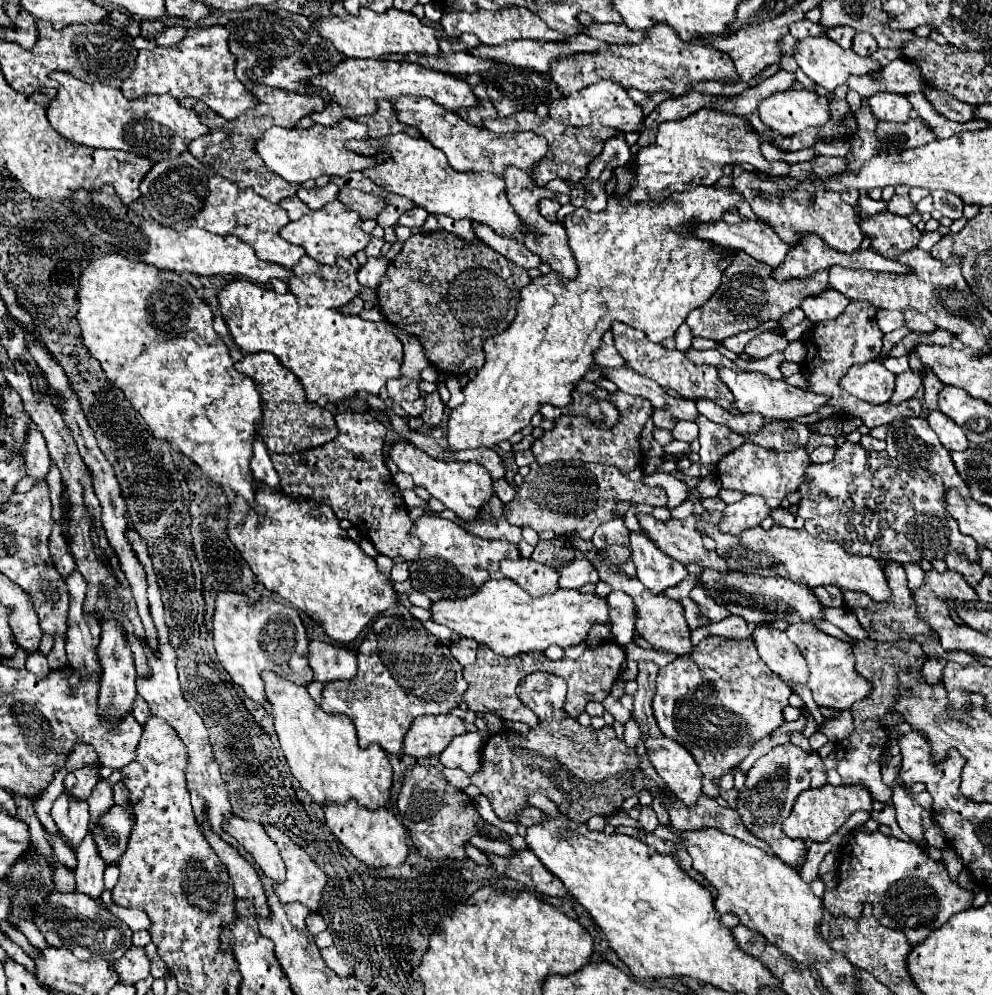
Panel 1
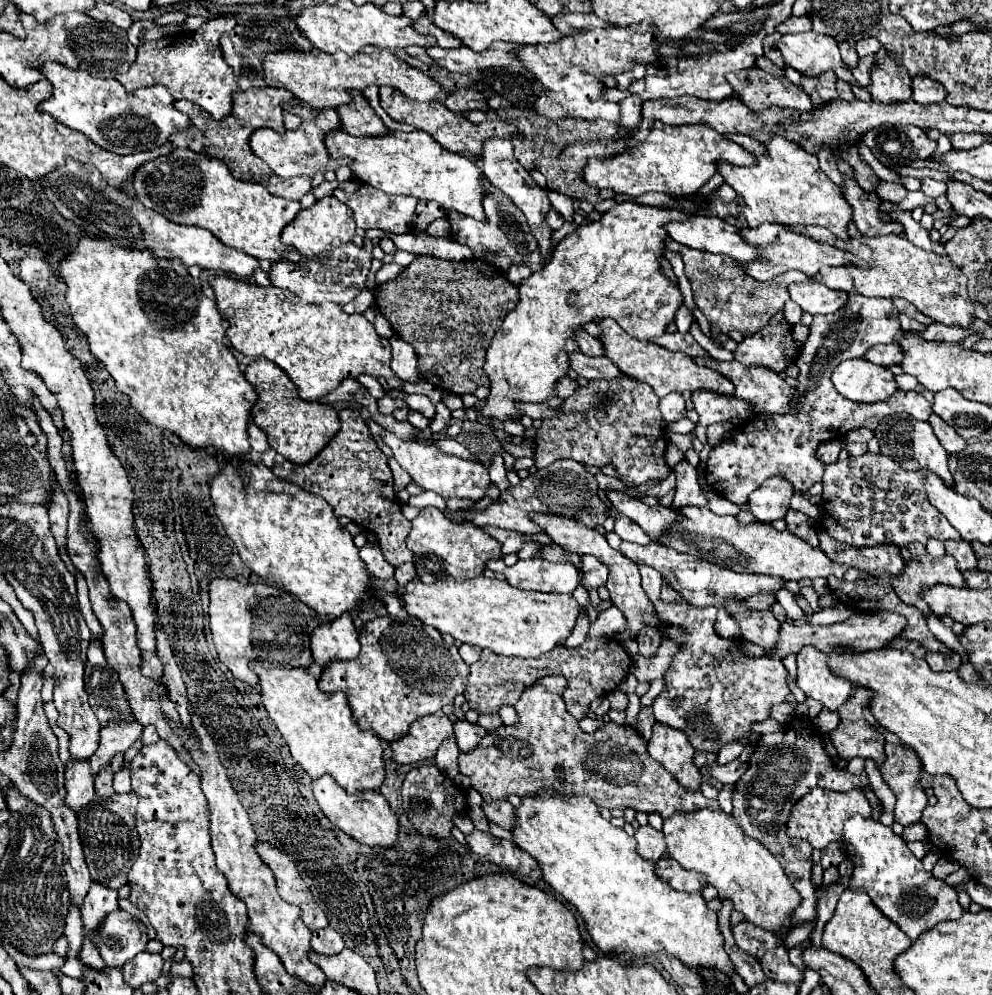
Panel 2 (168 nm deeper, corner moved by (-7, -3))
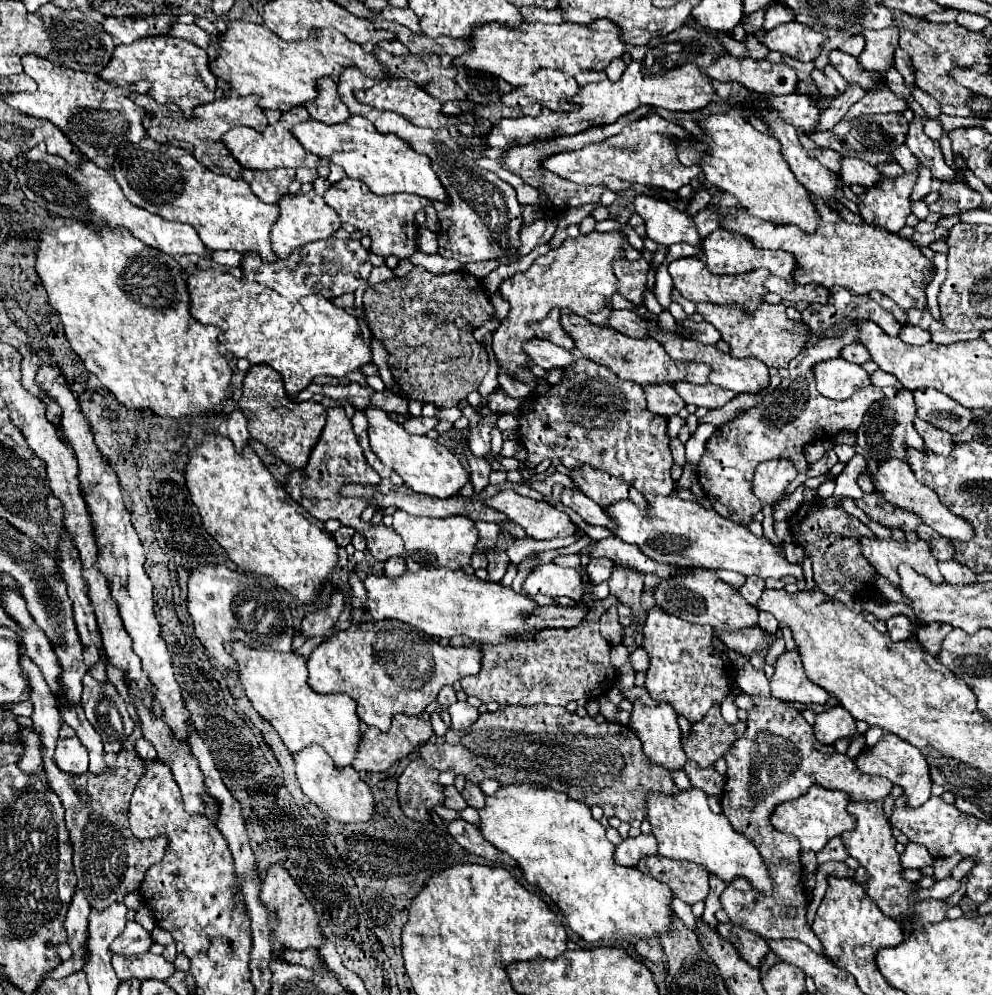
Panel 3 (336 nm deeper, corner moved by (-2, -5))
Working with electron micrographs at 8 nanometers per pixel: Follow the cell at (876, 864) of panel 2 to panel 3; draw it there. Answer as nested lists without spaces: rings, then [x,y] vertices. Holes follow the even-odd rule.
[[[862,801],[862,803],[852,803],[848,805],[848,811],[856,817],[856,825],[852,831],[842,833],[842,843],[848,851],[850,857],[858,859],[860,867],[864,867],[868,871],[868,881],[866,881],[866,893],[870,897],[874,897],[874,901],[878,903],[878,907],[892,917],[894,921],[902,923],[902,919],[912,921],[912,931],[916,931],[918,927],[926,925],[926,923],[940,923],[946,919],[946,911],[950,907],[959,905],[962,897],[965,896],[967,876],[961,879],[961,886],[954,895],[950,896],[946,901],[942,899],[914,899],[914,893],[920,889],[918,885],[910,883],[908,879],[904,879],[902,875],[902,863],[900,863],[900,855],[896,851],[896,839],[892,835],[892,827],[888,823],[888,819],[884,817],[882,811],[882,801]]]

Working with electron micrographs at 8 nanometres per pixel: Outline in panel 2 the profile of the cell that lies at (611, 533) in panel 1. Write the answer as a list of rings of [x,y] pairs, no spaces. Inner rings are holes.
[[[639,567],[643,577],[643,589],[651,599],[655,613],[663,625],[661,637],[669,641],[679,641],[683,655],[675,655],[671,661],[669,671],[663,675],[663,691],[653,703],[655,719],[667,723],[675,729],[681,729],[689,735],[695,749],[719,753],[719,749],[735,739],[741,739],[745,733],[751,733],[751,725],[769,717],[769,709],[773,703],[783,703],[789,695],[789,687],[785,683],[785,667],[781,659],[767,659],[767,657],[747,657],[743,655],[741,647],[729,643],[727,639],[719,637],[713,629],[715,625],[715,611],[717,607],[689,607],[687,601],[663,601],[657,591],[657,571],[651,567]]]

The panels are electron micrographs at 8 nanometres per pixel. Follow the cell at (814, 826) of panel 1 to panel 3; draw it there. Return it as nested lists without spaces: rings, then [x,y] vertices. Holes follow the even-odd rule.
[[[812,785],[810,791],[806,795],[802,795],[800,799],[780,803],[774,809],[770,821],[778,831],[798,837],[798,841],[804,849],[820,851],[832,837],[838,837],[844,831],[850,831],[854,827],[854,817],[850,817],[848,809],[846,809],[848,803],[850,803],[850,797],[846,797],[842,791],[830,791],[820,785]]]

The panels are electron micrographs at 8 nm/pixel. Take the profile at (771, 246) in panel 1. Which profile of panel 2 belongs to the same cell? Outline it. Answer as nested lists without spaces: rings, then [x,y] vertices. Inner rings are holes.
[[[693,213],[687,221],[671,221],[663,229],[673,241],[685,247],[727,255],[739,263],[755,259],[755,247],[747,247],[747,243],[739,239],[739,227],[727,225],[719,217]]]

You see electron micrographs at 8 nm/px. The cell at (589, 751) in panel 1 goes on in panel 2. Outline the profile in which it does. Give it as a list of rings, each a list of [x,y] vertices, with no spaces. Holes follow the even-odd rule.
[[[545,677],[527,687],[521,699],[515,703],[517,723],[511,727],[499,727],[487,731],[473,751],[459,753],[459,771],[471,779],[471,787],[481,793],[483,799],[507,799],[507,795],[537,795],[539,791],[553,791],[563,795],[587,795],[601,809],[635,809],[643,813],[659,813],[663,819],[673,811],[693,811],[701,807],[719,807],[717,801],[705,799],[701,791],[683,789],[671,773],[667,773],[655,759],[647,755],[647,741],[629,725],[615,725],[607,721],[595,733],[583,733],[579,723],[567,713],[561,697],[567,681],[561,677]]]

